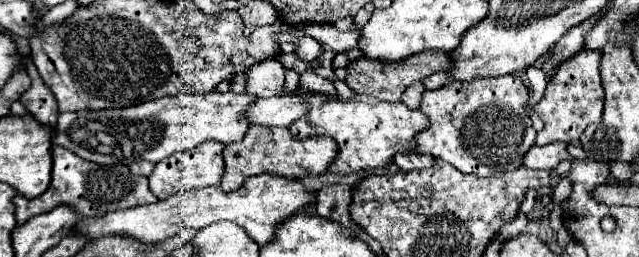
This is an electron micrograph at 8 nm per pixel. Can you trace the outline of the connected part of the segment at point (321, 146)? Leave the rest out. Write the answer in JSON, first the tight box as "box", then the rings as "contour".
{"box":[221,127,337,191],"contour":[[[249,127],[245,137],[237,143],[229,143],[223,151],[225,171],[221,177],[223,191],[235,191],[243,185],[243,177],[271,173],[281,177],[305,177],[305,175],[321,175],[327,171],[327,165],[335,159],[337,145],[331,137],[291,137],[289,129],[279,127]]]}

